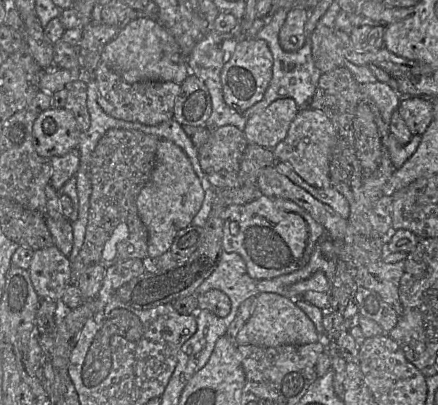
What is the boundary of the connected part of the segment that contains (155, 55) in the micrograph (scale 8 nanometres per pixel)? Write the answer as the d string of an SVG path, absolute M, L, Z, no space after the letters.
M140 17L119 30L117 36L104 46L101 62L130 84L142 81L162 81L182 84L190 74L187 58L173 36L154 17Z

